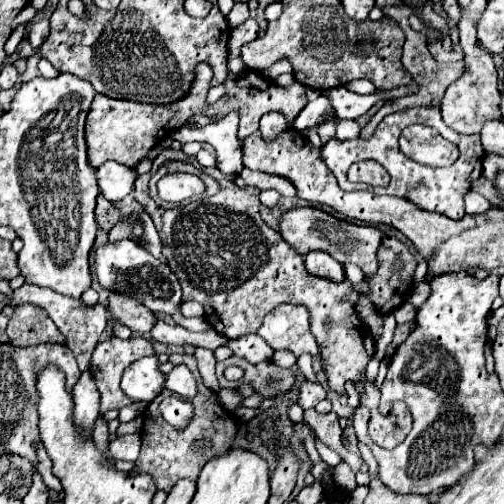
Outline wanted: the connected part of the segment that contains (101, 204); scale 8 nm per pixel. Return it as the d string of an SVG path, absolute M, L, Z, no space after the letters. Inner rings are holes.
M97 196L97 206L95 206L95 220L97 220L97 226L105 232L109 232L121 218L121 210L111 204L105 196Z

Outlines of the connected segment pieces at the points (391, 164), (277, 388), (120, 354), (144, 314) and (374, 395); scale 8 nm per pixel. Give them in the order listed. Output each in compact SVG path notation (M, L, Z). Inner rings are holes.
M411 108L405 112L393 112L387 114L381 124L377 126L375 134L369 140L363 138L355 138L355 140L337 140L331 138L323 148L321 148L321 158L325 162L325 166L335 174L339 186L345 192L355 192L355 190L369 190L375 194L393 194L393 196L401 196L405 200L411 200L413 204L417 204L423 210L429 212L439 212L443 216L449 216L453 220L459 220L465 216L465 208L463 208L463 196L471 190L471 182L475 178L481 176L481 164L485 150L481 146L479 134L467 136L467 134L459 134L452 128L449 128L443 120L441 120L441 112L437 108ZM409 124L425 124L434 127L447 140L459 146L459 160L451 166L445 168L429 168L429 166L421 166L413 160L409 160L403 152L399 152L399 144L397 138L401 134L403 128L407 128ZM361 160L375 160L379 162L391 176L389 186L385 188L371 188L371 186L363 183L352 183L347 180L347 170L353 162L361 162Z
M227 358L225 362L217 362L217 378L219 384L225 386L227 380L223 376L225 364L237 364L243 366L245 376L243 382L251 382L255 386L257 392L261 392L265 398L269 396L277 396L279 392L287 392L289 386L293 384L293 372L291 370L283 370L279 366L275 366L273 362L261 362L261 364L249 364L245 360L239 358Z
M111 336L103 342L97 344L95 352L93 352L93 358L91 358L91 374L95 378L95 384L97 384L97 390L101 392L101 412L107 412L111 408L123 408L123 406L129 406L133 404L133 400L129 400L121 386L119 386L119 380L121 380L121 374L125 370L125 366L133 364L135 360L143 358L143 356L151 356L155 354L155 348L153 348L153 342L143 338L143 336L131 336L127 340L121 340L117 336Z
M109 294L109 308L111 314L121 320L121 324L129 326L137 334L149 332L157 322L155 314L151 314L141 302L123 294Z
M367 384L365 388L367 388L367 394L363 394L361 404L367 406L367 408L371 408L371 410L375 410L379 406L379 388L373 388L371 384Z

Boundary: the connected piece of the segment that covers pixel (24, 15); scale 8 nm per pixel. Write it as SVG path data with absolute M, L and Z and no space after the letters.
M31 4L27 5L13 20L11 30L15 30L21 23L29 22L36 15L36 11Z

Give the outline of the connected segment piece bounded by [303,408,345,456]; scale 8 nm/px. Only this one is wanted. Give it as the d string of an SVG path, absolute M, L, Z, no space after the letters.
M313 408L311 410L305 410L303 414L305 422L317 432L317 438L329 446L331 450L335 450L337 454L345 454L345 448L341 444L341 426L338 422L339 418L333 411L327 414L317 414Z

